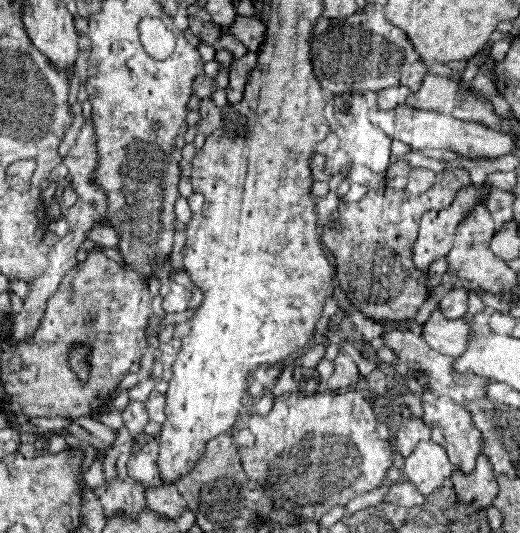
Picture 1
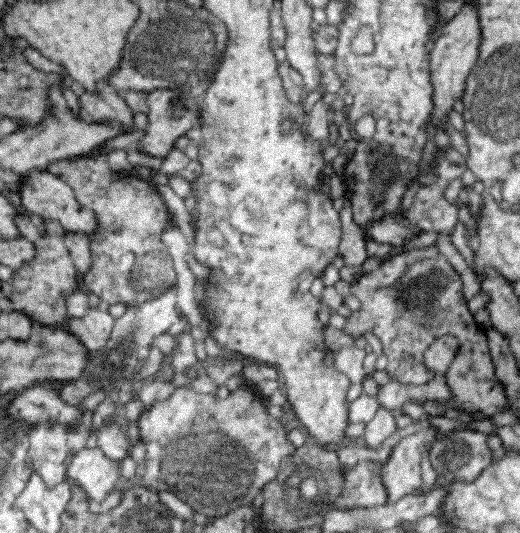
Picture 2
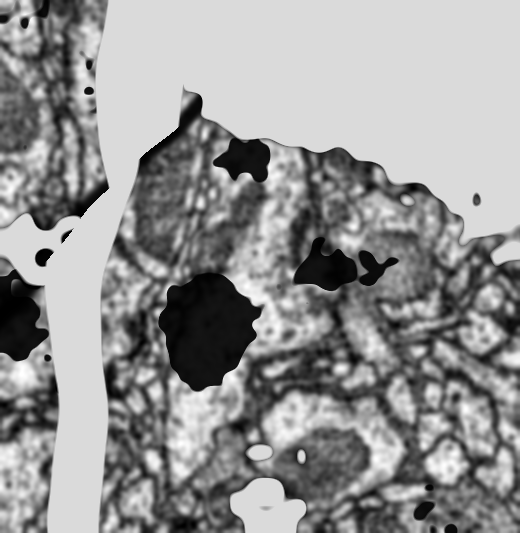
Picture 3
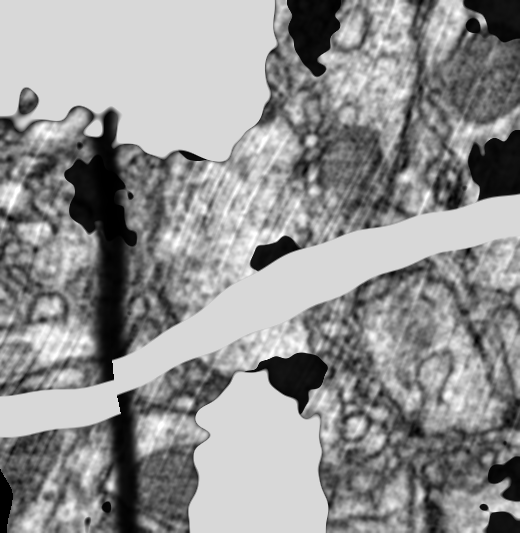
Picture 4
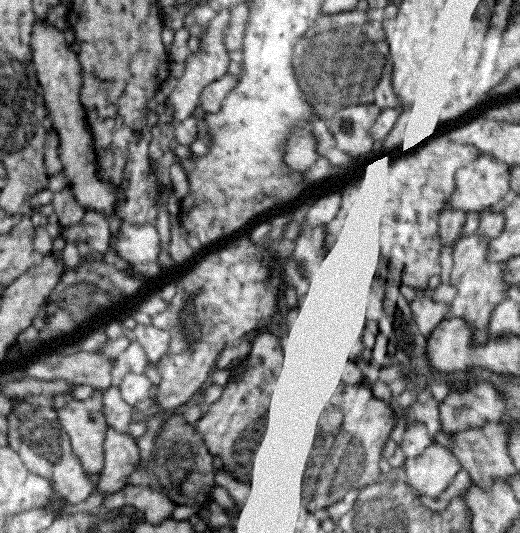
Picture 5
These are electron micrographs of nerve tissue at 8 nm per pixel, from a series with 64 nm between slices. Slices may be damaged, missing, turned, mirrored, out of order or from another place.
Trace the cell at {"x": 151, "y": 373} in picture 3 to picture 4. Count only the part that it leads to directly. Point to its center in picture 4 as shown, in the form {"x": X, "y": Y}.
{"x": 378, "y": 413}

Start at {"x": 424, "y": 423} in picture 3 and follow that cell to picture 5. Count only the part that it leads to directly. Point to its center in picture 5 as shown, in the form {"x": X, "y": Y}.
{"x": 415, "y": 438}

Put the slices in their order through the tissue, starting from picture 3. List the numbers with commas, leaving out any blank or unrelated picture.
3, 1, 4, 2, 5

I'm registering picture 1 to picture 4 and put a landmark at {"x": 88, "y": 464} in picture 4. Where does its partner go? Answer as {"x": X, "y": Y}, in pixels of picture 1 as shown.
{"x": 467, "y": 447}

